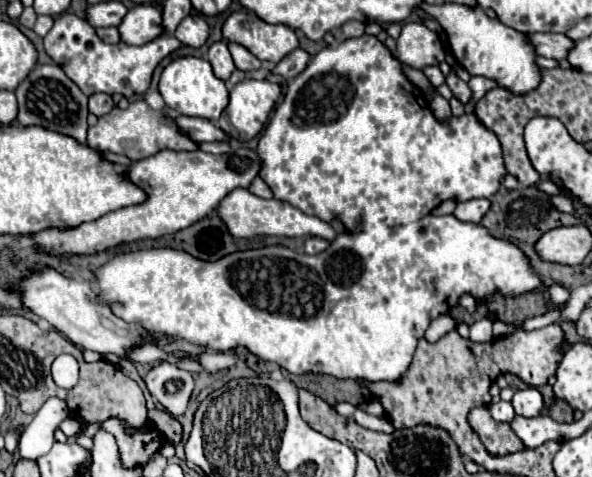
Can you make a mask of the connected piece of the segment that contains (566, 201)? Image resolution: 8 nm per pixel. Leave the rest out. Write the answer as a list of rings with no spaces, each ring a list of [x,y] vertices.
[[[568,195],[550,196],[552,205],[555,210],[572,214],[575,210],[574,199]]]

